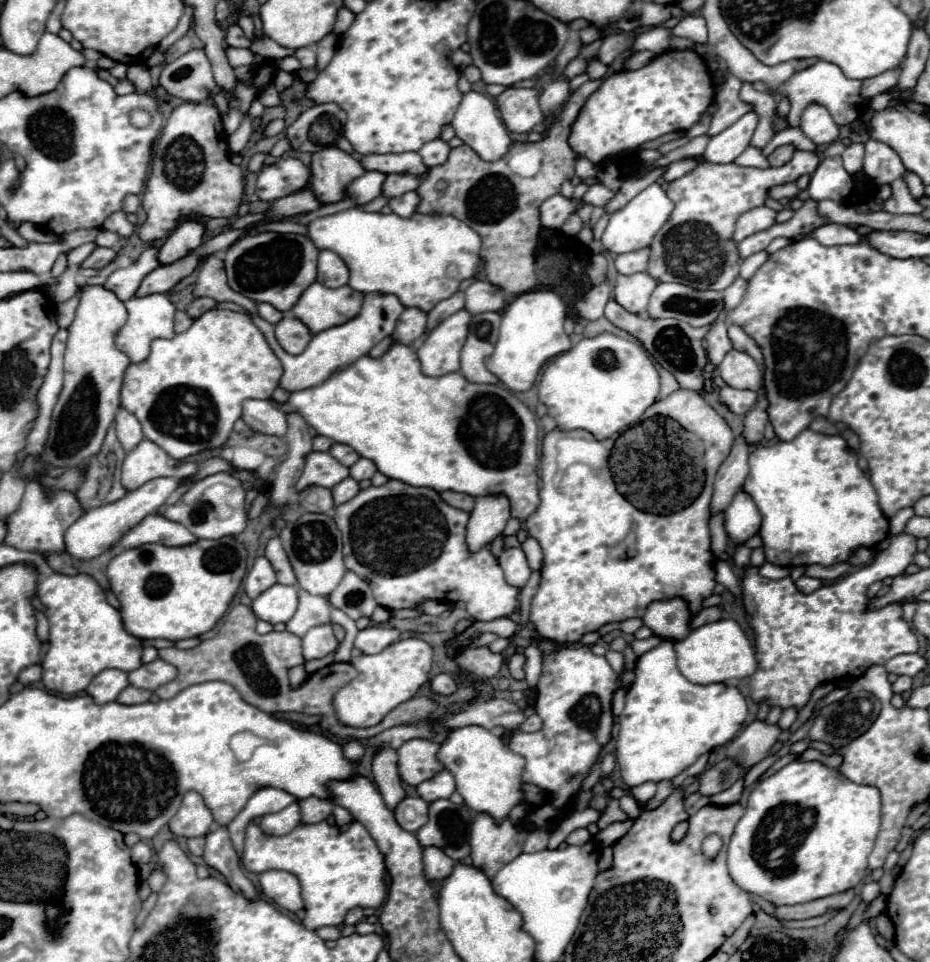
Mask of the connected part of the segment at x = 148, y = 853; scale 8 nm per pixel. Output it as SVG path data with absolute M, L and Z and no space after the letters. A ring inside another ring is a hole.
M137 842L133 848L131 848L131 858L135 864L145 864L149 862L153 856L153 850L147 842Z

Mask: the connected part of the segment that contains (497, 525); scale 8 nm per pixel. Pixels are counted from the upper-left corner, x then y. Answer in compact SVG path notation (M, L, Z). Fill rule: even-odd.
M505 494L477 496L475 508L467 524L469 550L477 552L485 544L493 542L495 536L503 532L509 518L511 518L511 504Z

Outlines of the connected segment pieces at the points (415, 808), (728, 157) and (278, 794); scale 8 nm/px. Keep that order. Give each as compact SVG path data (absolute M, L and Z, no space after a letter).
M405 798L397 808L395 808L395 818L401 824L401 828L409 830L409 832L417 832L427 820L427 810L429 802L417 798Z
M753 110L747 112L735 124L731 124L721 134L717 134L709 140L703 158L707 162L715 162L715 164L733 162L749 146L751 136L757 128L757 122L759 122L757 114Z
M259 788L247 802L247 806L235 816L235 820L227 826L229 828L229 836L233 840L233 846L237 848L239 856L243 854L243 832L247 828L247 824L255 818L261 818L265 814L273 814L279 812L283 808L287 808L289 804L293 804L297 798L285 790L279 788Z

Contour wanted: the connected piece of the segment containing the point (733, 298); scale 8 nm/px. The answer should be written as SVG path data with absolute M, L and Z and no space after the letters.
M741 276L735 278L735 282L725 288L725 308L735 308L741 302L741 296L745 294L745 280Z

